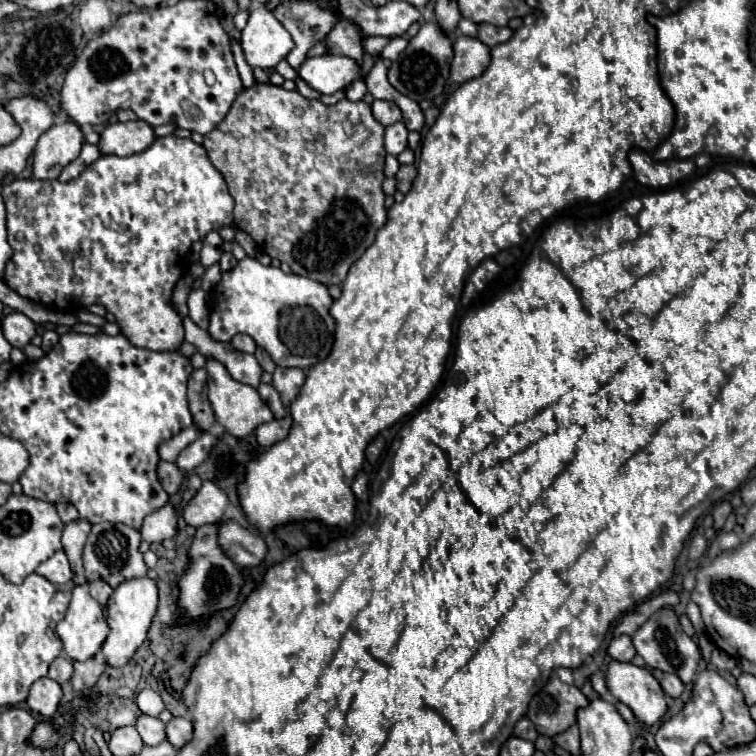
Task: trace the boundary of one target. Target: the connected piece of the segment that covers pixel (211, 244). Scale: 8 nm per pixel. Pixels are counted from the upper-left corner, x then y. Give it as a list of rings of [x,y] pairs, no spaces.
[[[209,232],[205,238],[203,238],[203,248],[201,248],[201,264],[205,268],[209,268],[211,264],[219,262],[223,254],[223,238],[217,234],[217,232]]]

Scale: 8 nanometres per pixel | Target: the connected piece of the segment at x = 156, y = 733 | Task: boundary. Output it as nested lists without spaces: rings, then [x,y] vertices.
[[[143,714],[139,716],[135,728],[147,746],[157,746],[165,740],[165,722],[161,722],[159,718]]]

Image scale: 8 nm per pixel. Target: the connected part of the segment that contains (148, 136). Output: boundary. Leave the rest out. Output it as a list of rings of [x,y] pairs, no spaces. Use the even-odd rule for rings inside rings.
[[[145,120],[115,122],[101,132],[99,150],[103,154],[131,156],[147,150],[153,144],[153,140],[155,140],[153,126]]]

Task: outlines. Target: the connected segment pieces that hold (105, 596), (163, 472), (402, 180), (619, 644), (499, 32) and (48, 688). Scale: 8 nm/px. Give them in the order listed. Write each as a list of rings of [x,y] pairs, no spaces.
[[[103,580],[91,582],[91,596],[93,596],[101,606],[105,606],[105,604],[107,604],[107,600],[109,600],[111,592],[113,592],[113,588],[111,588],[107,582],[103,582]]]
[[[161,460],[161,462],[159,462],[159,468],[157,468],[157,474],[159,474],[159,482],[161,482],[163,490],[165,490],[169,496],[173,496],[173,494],[179,492],[185,474],[183,474],[175,464]]]
[[[413,164],[401,166],[399,172],[397,172],[397,176],[395,176],[395,180],[397,180],[397,190],[403,192],[403,194],[407,194],[409,188],[411,188],[411,184],[413,184],[413,180],[415,180],[415,176],[417,176],[417,168],[415,168]]]
[[[619,636],[619,638],[613,638],[611,640],[611,644],[607,648],[607,654],[613,660],[619,660],[619,662],[631,662],[637,652],[635,652],[633,642],[631,642],[629,636]]]
[[[479,24],[479,40],[487,46],[497,46],[501,42],[507,42],[513,36],[511,28],[499,28],[499,26],[489,26],[489,24]]]
[[[39,678],[37,682],[33,682],[29,698],[27,698],[27,706],[41,714],[43,718],[51,718],[61,704],[61,686],[57,682],[53,682],[51,678]]]

